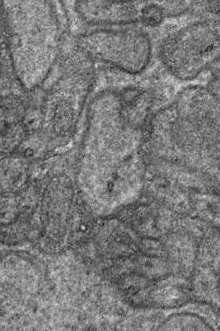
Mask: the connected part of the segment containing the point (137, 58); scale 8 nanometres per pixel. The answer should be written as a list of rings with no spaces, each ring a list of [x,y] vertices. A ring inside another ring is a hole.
[[[96,31],[78,39],[78,46],[98,64],[113,64],[129,72],[140,72],[149,61],[150,45],[137,31]]]

